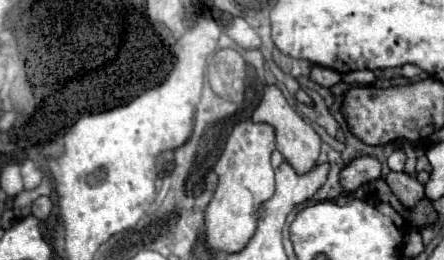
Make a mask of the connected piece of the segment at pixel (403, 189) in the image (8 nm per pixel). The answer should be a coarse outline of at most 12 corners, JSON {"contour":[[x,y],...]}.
{"contour":[[405,172],[385,182],[405,207],[425,198],[424,185]]}

